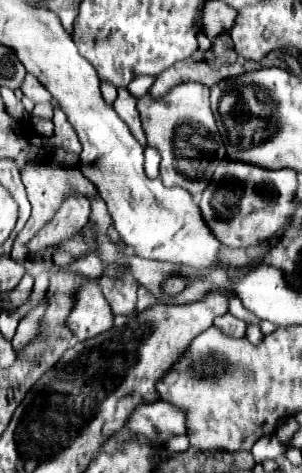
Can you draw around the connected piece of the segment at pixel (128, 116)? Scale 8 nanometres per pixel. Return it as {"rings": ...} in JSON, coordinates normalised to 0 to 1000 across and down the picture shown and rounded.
{"rings":[[[394,190],[394,203],[387,211],[374,216],[374,228],[381,237],[401,245],[401,254],[427,266],[434,283],[454,292],[454,300],[487,313],[487,296],[480,296],[480,279],[474,279],[474,266],[467,266],[467,254],[454,245],[454,207],[434,203],[427,190]]]}

